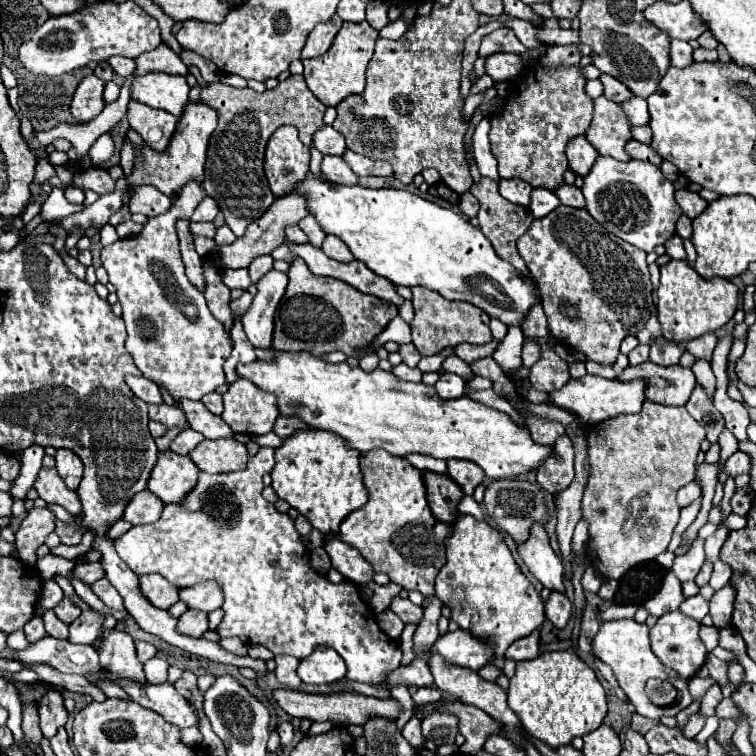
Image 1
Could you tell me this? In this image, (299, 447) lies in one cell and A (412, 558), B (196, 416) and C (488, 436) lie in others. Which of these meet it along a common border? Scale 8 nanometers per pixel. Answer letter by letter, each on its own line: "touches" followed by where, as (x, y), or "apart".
A: touches (367, 492)
B: apart
C: touches (340, 437)

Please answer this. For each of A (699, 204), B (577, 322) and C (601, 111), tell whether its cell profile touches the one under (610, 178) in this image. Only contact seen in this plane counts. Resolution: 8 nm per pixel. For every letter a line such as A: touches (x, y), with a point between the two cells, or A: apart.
A: touches (677, 202)
B: touches (613, 233)
C: touches (614, 158)

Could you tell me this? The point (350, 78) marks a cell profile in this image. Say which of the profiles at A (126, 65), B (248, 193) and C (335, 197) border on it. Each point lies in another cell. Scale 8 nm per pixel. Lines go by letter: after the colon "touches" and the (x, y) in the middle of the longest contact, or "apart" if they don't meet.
A: apart
B: touches (312, 91)
C: apart

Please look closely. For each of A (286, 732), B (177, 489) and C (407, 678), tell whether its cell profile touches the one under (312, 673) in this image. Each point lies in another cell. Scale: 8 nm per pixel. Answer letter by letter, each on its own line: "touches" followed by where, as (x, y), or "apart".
A: apart
B: apart
C: apart

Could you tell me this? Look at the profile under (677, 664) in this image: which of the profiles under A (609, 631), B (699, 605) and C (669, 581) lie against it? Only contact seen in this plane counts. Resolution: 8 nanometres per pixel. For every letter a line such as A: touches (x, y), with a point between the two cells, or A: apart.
A: touches (656, 656)
B: touches (688, 616)
C: touches (668, 612)

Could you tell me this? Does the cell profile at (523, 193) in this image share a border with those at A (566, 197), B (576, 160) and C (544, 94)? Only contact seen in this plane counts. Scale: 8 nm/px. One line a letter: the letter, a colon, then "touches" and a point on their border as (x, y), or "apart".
A: apart
B: apart
C: touches (519, 178)

